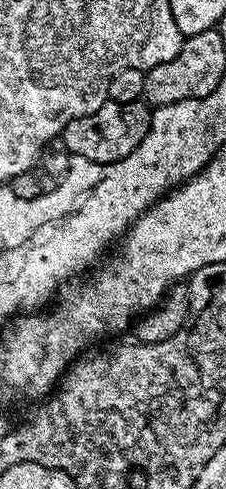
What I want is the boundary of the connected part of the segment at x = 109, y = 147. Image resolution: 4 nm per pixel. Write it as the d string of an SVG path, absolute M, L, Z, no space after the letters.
M108 100L91 115L83 115L79 119L71 119L65 125L59 138L60 144L74 157L91 159L100 165L109 165L112 161L123 159L143 143L149 130L150 106L144 100L131 103L115 103Z

